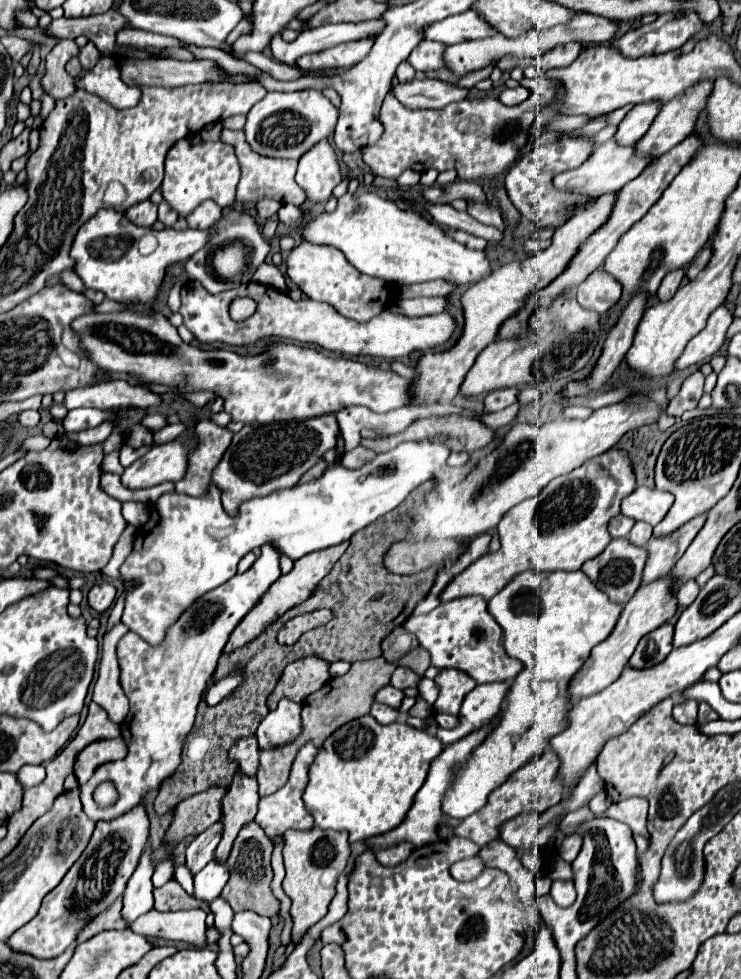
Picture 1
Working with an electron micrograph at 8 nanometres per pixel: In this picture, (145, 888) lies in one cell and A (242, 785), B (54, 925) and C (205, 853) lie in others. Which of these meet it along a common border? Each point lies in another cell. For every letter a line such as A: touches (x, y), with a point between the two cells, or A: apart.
A: apart
B: touches (134, 870)
C: apart

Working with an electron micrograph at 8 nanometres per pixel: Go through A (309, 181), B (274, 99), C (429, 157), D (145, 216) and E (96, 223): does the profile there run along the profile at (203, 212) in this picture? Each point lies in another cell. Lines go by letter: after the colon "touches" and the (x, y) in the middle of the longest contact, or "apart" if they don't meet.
A: apart
B: apart
C: apart
D: apart
E: touches (200, 229)

